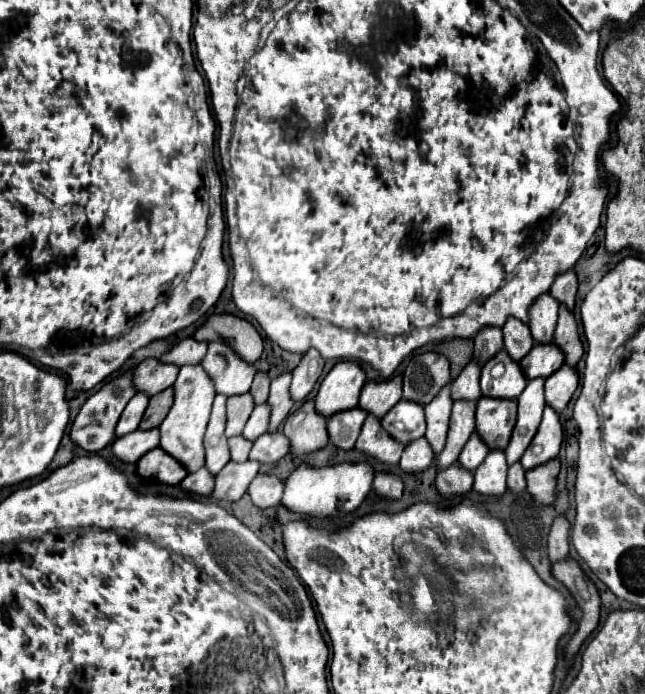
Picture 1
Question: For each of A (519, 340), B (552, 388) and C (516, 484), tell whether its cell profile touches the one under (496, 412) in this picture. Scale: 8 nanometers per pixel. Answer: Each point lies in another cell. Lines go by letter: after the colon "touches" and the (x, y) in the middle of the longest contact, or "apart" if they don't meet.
A: apart
B: apart
C: apart

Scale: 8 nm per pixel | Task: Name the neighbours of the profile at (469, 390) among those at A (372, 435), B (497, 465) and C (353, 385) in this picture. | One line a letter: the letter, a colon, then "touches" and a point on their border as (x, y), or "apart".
A: apart
B: apart
C: apart

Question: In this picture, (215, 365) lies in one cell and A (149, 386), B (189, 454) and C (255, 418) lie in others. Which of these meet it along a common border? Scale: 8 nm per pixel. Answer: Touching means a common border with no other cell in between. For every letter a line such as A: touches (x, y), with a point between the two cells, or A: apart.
A: apart
B: touches (208, 379)
C: apart

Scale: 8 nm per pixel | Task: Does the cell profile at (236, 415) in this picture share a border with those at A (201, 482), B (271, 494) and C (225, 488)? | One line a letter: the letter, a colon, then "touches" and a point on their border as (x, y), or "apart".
A: apart
B: apart
C: apart

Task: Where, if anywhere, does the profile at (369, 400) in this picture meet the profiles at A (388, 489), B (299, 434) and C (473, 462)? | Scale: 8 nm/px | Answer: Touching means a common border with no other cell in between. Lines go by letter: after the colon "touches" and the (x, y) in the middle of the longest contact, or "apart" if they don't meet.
A: apart
B: apart
C: apart

